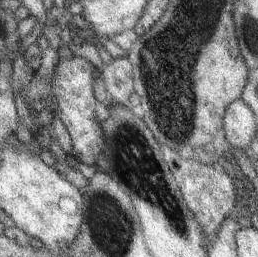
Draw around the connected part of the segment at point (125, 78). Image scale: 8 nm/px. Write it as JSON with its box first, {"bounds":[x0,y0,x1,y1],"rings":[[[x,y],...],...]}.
{"bounds":[100,56,136,107],"rings":[[[128,56],[114,59],[103,66],[100,77],[112,101],[130,107],[129,99],[136,92],[133,73],[133,63]]]}

